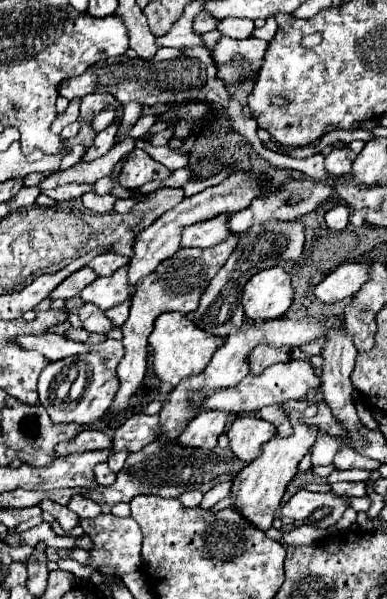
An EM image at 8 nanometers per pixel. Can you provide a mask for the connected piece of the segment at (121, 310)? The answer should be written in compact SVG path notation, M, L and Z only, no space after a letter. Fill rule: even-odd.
M131 297L125 299L119 307L113 307L113 309L107 311L109 317L111 317L111 321L113 321L117 327L125 323L125 319L127 319L127 315L129 315L129 305L131 305Z

